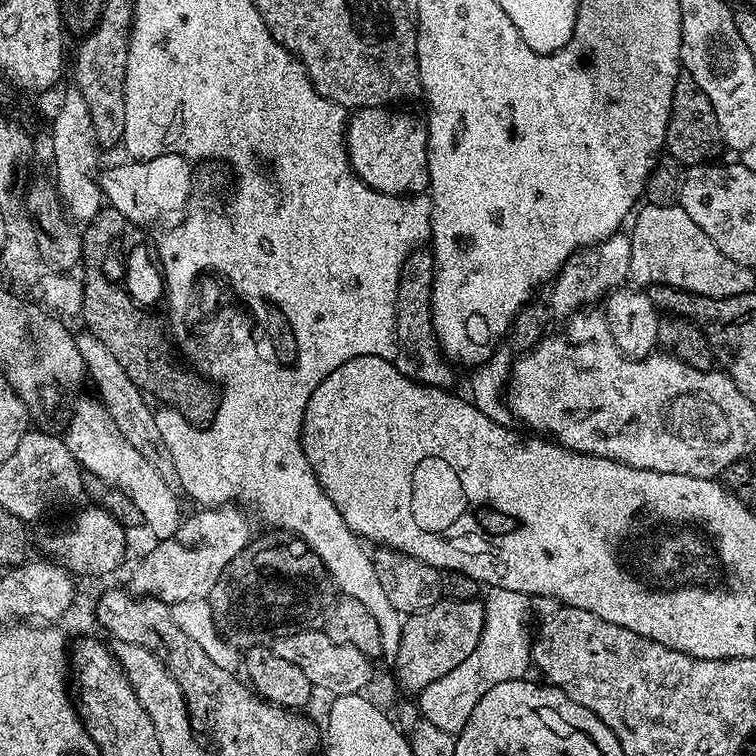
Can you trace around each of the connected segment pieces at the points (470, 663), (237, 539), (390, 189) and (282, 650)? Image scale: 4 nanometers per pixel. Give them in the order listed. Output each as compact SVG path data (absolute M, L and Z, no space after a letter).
M501 588L491 589L487 594L489 595L488 600L483 601L484 625L482 626L482 638L478 638L478 646L474 646L470 655L458 666L454 666L454 670L450 670L450 674L442 674L442 678L438 678L438 682L430 682L430 686L426 686L418 693L419 715L433 723L434 726L438 726L438 729L451 734L459 734L463 730L470 714L474 714L474 706L478 702L482 702L486 690L494 690L494 686L498 686L502 682L523 680L530 672L533 637L530 632L528 636L529 597L518 590L502 590Z
M232 504L196 511L200 512L194 513L189 520L188 517L181 519L180 528L173 536L157 541L135 568L128 584L134 596L158 598L169 605L207 599L214 583L246 540L250 516L243 507Z
M391 107L357 108L351 113L346 124L348 160L360 181L374 190L391 196L420 194L428 188L428 126L423 119L411 116L408 112L392 112Z
M292 630L276 637L271 643L274 654L278 658L286 658L286 662L294 662L306 678L310 678L313 689L332 692L333 697L355 696L363 693L374 675L373 661L364 656L357 648L345 648L334 642L326 632L321 630Z

